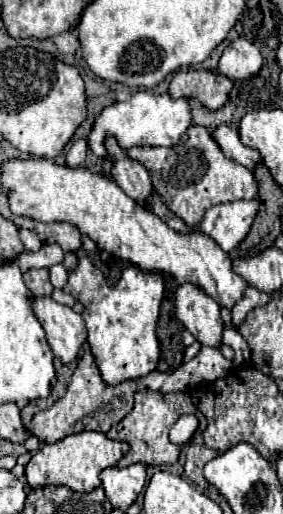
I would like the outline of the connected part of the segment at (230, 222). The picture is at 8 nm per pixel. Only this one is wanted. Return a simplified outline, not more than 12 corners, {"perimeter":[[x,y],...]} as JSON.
{"perimeter":[[258,200],[212,206],[200,232],[232,252],[248,234]]}

